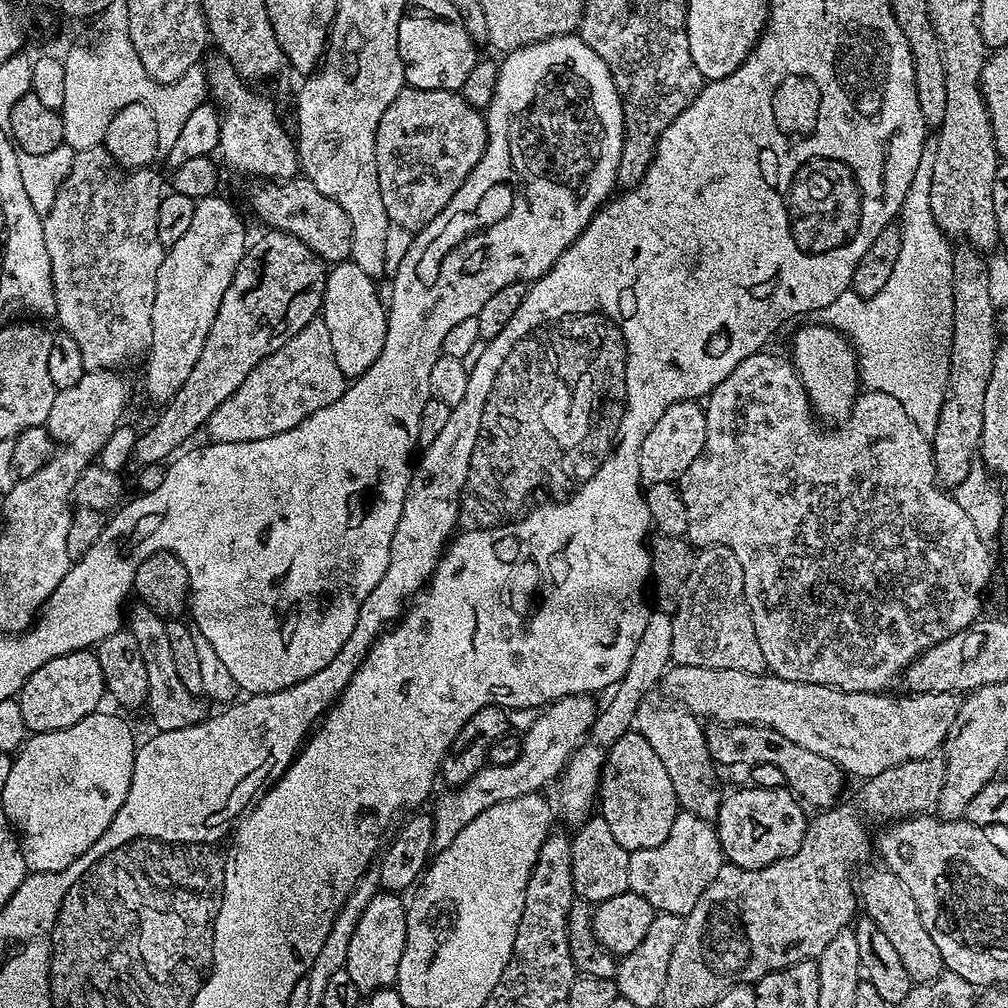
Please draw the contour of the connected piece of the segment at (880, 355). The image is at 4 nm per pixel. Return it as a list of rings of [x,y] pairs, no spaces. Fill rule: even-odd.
[[[925,143],[918,170],[914,170],[910,190],[906,190],[906,198],[898,211],[902,221],[902,251],[898,253],[898,262],[894,262],[890,282],[886,282],[878,294],[867,298],[850,294],[843,301],[845,310],[852,312],[858,324],[854,328],[854,347],[861,385],[898,398],[898,402],[902,402],[902,410],[914,418],[914,426],[929,438],[936,429],[948,381],[948,350],[952,346],[954,310],[954,248],[949,237],[934,222],[934,210],[930,210],[930,182],[934,178],[935,157],[935,143]]]

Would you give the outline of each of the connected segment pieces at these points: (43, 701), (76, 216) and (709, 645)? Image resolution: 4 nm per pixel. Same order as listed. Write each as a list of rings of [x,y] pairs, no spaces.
[[[95,651],[71,652],[62,658],[50,658],[22,686],[18,697],[22,718],[29,733],[53,732],[74,726],[82,718],[101,707],[100,699],[106,696],[102,666],[98,666]]]
[[[104,147],[91,148],[75,153],[70,174],[62,182],[58,190],[58,198],[54,198],[54,206],[50,206],[48,215],[43,217],[44,237],[46,238],[46,254],[50,254],[50,274],[54,282],[54,298],[56,299],[55,319],[60,320],[59,327],[78,342],[78,350],[82,350],[82,362],[85,369],[90,372],[103,372],[105,370],[123,369],[128,356],[143,357],[152,344],[152,315],[154,314],[154,286],[158,278],[158,266],[164,261],[165,248],[158,242],[158,206],[162,189],[160,189],[160,176],[155,167],[123,168]]]
[[[705,544],[693,555],[690,574],[671,617],[674,626],[672,658],[676,664],[746,670],[746,674],[758,674],[767,669],[768,663],[762,658],[762,646],[758,646],[758,634],[754,634],[754,622],[744,597],[742,566],[730,546]]]

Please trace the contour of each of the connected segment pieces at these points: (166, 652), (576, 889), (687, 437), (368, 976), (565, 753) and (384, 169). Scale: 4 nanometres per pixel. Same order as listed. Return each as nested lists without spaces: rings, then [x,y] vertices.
[[[133,603],[128,612],[130,630],[142,650],[142,659],[146,661],[146,679],[148,681],[148,703],[146,712],[152,715],[153,729],[156,732],[182,730],[191,724],[200,724],[209,715],[209,705],[197,693],[182,686],[178,673],[174,671],[174,658],[170,654],[170,638],[166,638],[165,621],[154,610],[142,603]]]
[[[599,814],[589,815],[588,819],[579,825],[575,833],[571,833],[572,849],[572,890],[579,899],[589,900],[595,906],[606,902],[606,898],[618,898],[618,894],[628,891],[630,882],[630,858],[628,852],[614,839],[614,833],[606,818]]]
[[[683,400],[670,406],[670,410],[666,410],[666,414],[658,418],[658,422],[654,422],[650,434],[646,434],[646,442],[642,442],[642,450],[638,454],[638,474],[641,485],[671,484],[679,481],[682,473],[690,466],[690,462],[694,462],[698,454],[702,454],[705,446],[704,408],[694,400]]]
[[[379,891],[374,898],[370,898],[370,906],[362,910],[362,918],[358,918],[358,926],[354,926],[354,935],[350,937],[350,950],[346,950],[346,962],[343,971],[350,974],[354,986],[358,986],[361,994],[375,992],[378,988],[393,987],[398,978],[398,962],[402,962],[402,950],[406,946],[406,922],[408,910],[397,893]]]
[[[591,695],[563,696],[560,700],[553,700],[539,713],[540,716],[525,732],[522,732],[520,753],[510,766],[488,764],[470,782],[444,790],[440,797],[435,797],[436,805],[430,809],[434,824],[433,853],[446,850],[458,833],[469,822],[474,822],[482,810],[490,806],[498,806],[498,802],[510,802],[514,798],[535,796],[548,783],[555,781],[564,771],[573,752],[580,747],[582,741],[591,733],[592,723],[596,720],[598,704],[595,704]]]
[[[405,86],[398,94],[398,98],[394,98],[394,102],[390,102],[390,106],[386,106],[386,114],[382,114],[382,122],[378,122],[378,134],[376,135],[376,165],[378,166],[378,190],[382,190],[382,206],[386,206],[386,214],[391,223],[402,226],[407,232],[417,233],[424,228],[434,218],[438,218],[438,214],[450,202],[450,198],[454,198],[454,194],[458,194],[458,190],[462,186],[462,182],[466,182],[466,178],[470,174],[470,170],[474,170],[474,166],[478,166],[478,162],[482,158],[482,154],[488,145],[488,121],[485,113],[479,108],[470,106],[470,102],[466,102],[466,98],[460,95],[459,91],[447,92],[446,90],[422,90],[421,88],[410,88]]]

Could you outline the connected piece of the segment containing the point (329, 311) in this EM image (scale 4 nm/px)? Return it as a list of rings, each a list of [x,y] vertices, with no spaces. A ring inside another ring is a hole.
[[[345,262],[328,268],[322,319],[326,322],[326,330],[330,330],[330,346],[334,346],[338,370],[342,370],[345,378],[355,378],[370,370],[386,342],[388,314],[376,284],[377,281],[357,264]]]

